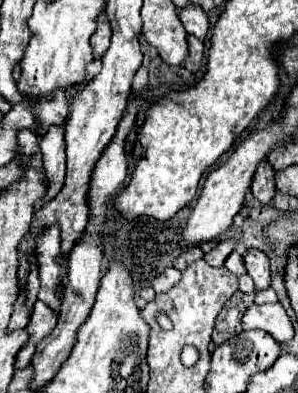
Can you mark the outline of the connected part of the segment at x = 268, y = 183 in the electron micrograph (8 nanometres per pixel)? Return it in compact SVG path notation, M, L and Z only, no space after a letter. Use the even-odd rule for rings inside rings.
M262 160L258 164L258 168L256 168L254 180L250 184L250 192L254 194L256 200L260 200L262 206L266 206L274 198L274 194L276 194L276 190L274 190L274 174L276 172L268 164L268 160Z

